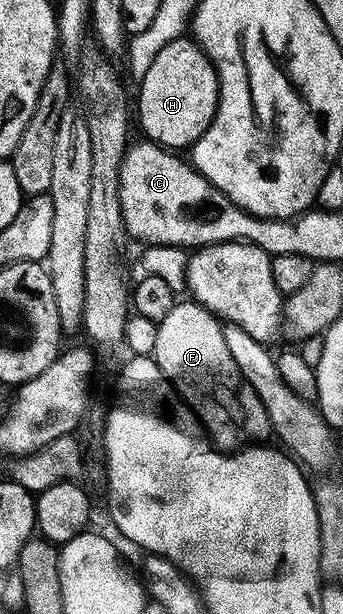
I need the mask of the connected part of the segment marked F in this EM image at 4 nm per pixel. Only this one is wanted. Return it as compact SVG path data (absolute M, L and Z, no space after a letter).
M179 301L172 308L172 312L168 312L168 316L164 316L164 320L157 323L155 330L158 331L152 335L152 361L155 367L160 371L161 377L170 379L181 401L190 407L201 429L217 449L223 452L237 452L251 444L265 443L269 439L266 437L271 437L272 434L268 412L264 412L260 396L252 392L252 388L238 373L236 360L232 360L232 352L228 352L228 344L224 344L223 323L197 302L185 301Z

